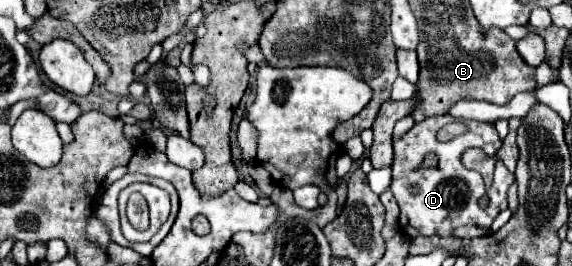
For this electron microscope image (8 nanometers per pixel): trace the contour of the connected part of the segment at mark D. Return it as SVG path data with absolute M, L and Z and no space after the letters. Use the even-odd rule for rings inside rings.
M449 114L443 116L433 116L423 120L421 124L415 124L401 140L395 140L395 160L393 160L393 180L391 180L391 192L401 208L399 216L399 226L401 230L409 236L443 236L449 238L453 236L453 230L459 226L481 226L489 228L499 212L507 208L507 188L515 182L515 174L505 168L505 164L497 158L495 162L495 172L493 172L493 184L487 188L485 180L479 172L463 172L461 166L461 154L465 148L475 146L483 148L487 156L497 158L497 152L501 148L501 138L495 130L493 124L489 122L477 122L477 120L463 120L463 118L453 118ZM451 122L463 122L469 126L469 130L461 136L455 136L447 142L441 142L437 138L439 130L445 124ZM427 154L437 154L439 164L433 168L425 168L423 160ZM487 194L489 196L489 208L479 208L477 200Z

